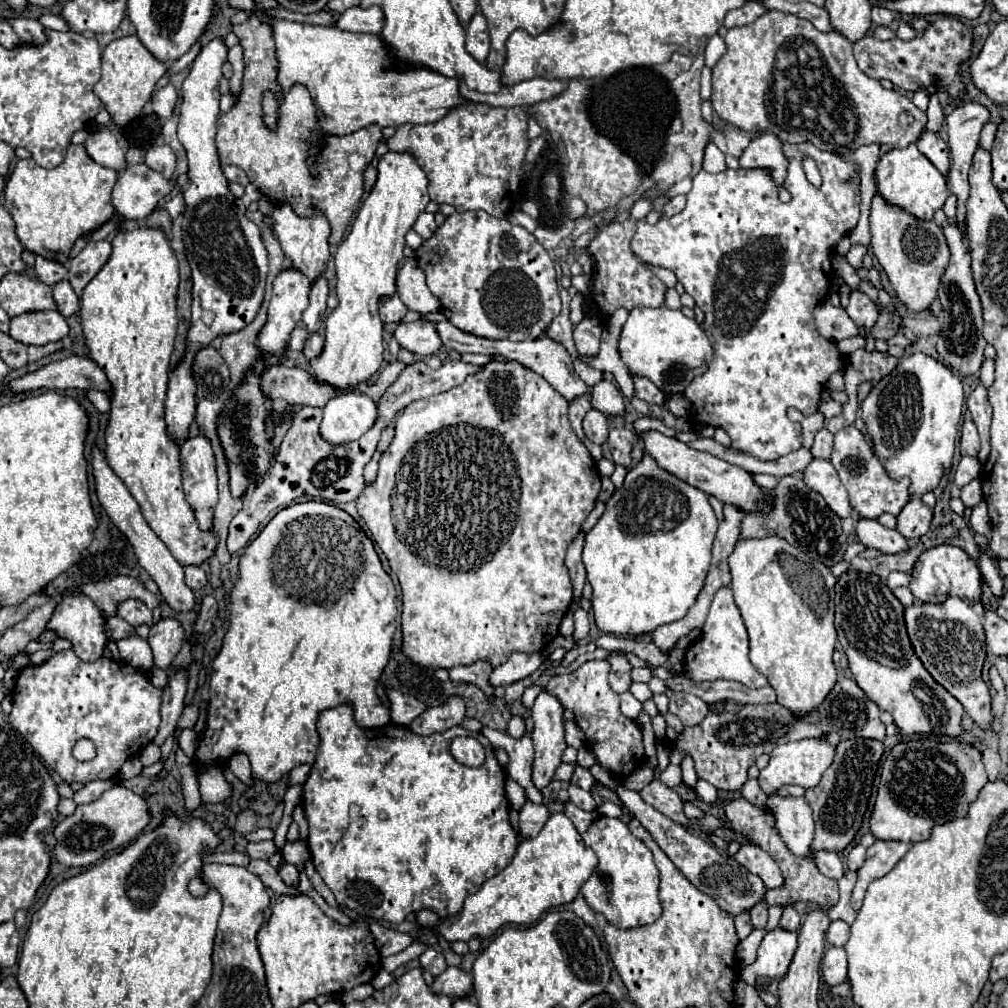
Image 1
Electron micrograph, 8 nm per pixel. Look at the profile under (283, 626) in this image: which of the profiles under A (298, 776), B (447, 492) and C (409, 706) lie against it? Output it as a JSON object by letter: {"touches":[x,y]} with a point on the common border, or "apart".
{"A":{"touches":[298,766]},"B":{"touches":[373,542]},"C":{"touches":[389,713]}}

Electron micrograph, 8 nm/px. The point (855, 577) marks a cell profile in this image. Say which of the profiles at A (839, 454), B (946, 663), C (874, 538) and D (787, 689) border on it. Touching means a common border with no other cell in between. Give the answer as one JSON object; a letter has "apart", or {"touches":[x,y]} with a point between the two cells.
{"A":"apart","B":{"touches":[925,666]},"C":"apart","D":{"touches":[834,612]}}

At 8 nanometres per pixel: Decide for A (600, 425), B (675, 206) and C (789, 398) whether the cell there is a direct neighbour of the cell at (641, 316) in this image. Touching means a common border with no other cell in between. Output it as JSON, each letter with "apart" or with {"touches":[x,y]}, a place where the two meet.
{"A":"apart","B":"apart","C":{"touches":[710,360]}}

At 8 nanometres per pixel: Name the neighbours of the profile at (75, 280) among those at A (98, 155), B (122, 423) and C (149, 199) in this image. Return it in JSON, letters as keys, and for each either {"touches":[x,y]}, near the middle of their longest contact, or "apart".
{"A":"apart","B":{"touches":[98,270]},"C":"apart"}

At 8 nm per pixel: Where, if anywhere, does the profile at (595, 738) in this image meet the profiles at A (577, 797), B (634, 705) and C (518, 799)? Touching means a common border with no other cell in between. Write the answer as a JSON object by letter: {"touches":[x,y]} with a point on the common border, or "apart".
{"A":"apart","B":{"touches":[622,712]},"C":"apart"}

